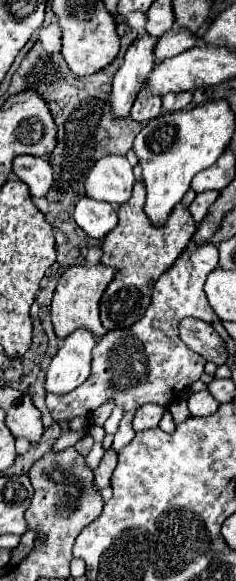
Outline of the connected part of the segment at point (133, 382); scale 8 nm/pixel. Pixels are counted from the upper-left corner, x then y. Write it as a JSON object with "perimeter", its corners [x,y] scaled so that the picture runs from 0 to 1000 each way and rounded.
{"perimeter":[[[822,422],[746,446],[737,460],[712,463],[653,487],[644,522],[619,542],[559,559],[551,566],[449,573],[407,597],[390,601],[390,642],[381,649],[297,673],[288,680],[203,680],[195,701],[237,725],[305,725],[347,714],[347,707],[390,707],[458,687],[483,687],[492,697],[525,704],[525,718],[492,742],[475,769],[508,776],[568,752],[559,718],[576,704],[610,694],[720,697],[746,687],[746,659],[771,659],[788,670],[805,659],[839,656],[864,642],[873,618],[805,604],[754,580],[754,552],[771,546],[831,546],[856,552],[915,552],[915,539],[881,525],[864,508],[864,480],[924,460],[924,429],[907,422]]]}

